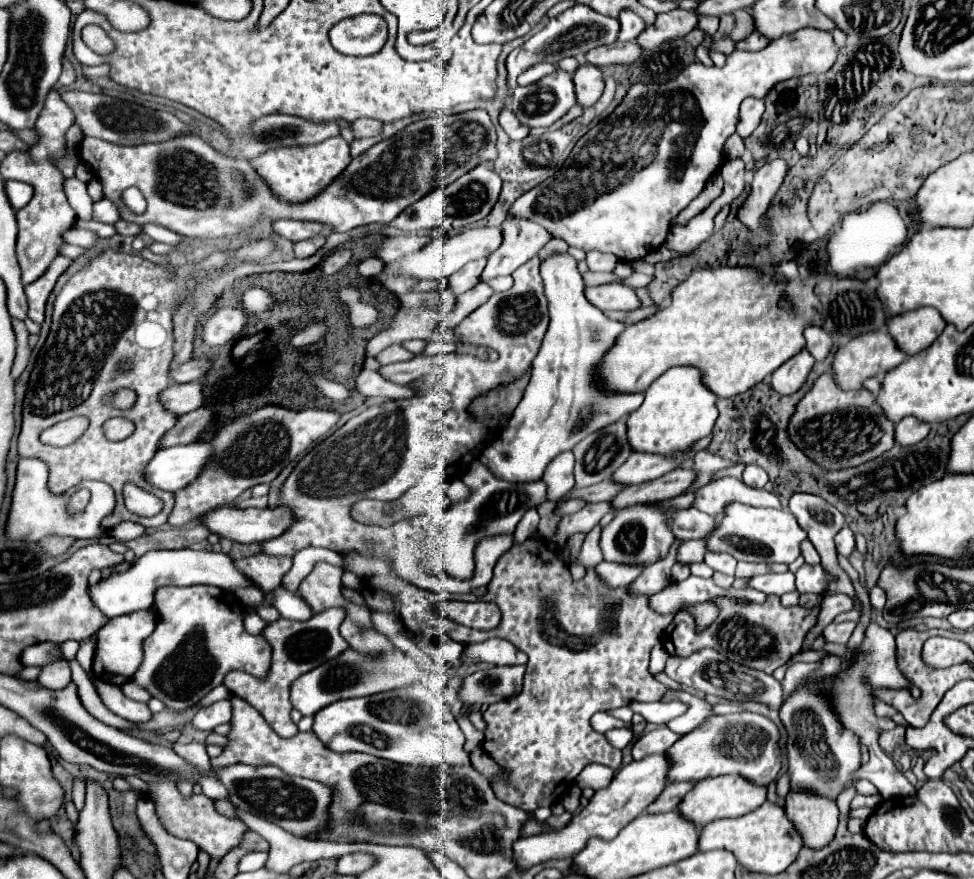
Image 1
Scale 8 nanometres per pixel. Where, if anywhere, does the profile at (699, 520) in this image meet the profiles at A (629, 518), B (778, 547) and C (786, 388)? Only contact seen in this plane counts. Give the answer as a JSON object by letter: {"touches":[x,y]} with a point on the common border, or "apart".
{"A":{"touches":[670,525]},"B":{"touches":[712,531]},"C":"apart"}

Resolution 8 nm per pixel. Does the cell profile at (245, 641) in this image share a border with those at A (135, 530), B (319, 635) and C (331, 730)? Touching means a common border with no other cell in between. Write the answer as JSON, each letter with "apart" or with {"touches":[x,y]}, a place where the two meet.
{"A":"apart","B":{"touches":[251,674]},"C":"apart"}

